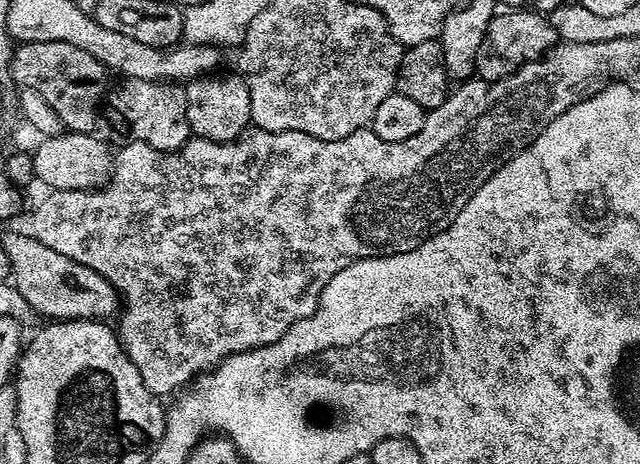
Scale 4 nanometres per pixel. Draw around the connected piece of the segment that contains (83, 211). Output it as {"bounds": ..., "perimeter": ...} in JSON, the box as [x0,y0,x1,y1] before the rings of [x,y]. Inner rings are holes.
{"bounds":[30,41,615,398],"perimeter":[[[589,41],[591,48],[560,48],[555,55],[546,53],[542,58],[533,58],[522,63],[521,68],[503,76],[500,80],[492,79],[488,82],[483,78],[471,78],[471,88],[463,88],[451,104],[443,99],[439,100],[424,115],[422,123],[410,134],[400,140],[386,140],[381,138],[370,127],[359,126],[356,132],[348,136],[339,136],[336,140],[322,136],[311,136],[297,130],[285,129],[283,132],[271,132],[268,129],[256,126],[247,126],[229,140],[202,140],[200,138],[188,139],[187,143],[178,152],[162,152],[162,150],[132,139],[119,153],[114,153],[113,167],[109,172],[109,179],[102,186],[94,190],[85,188],[60,188],[48,191],[47,197],[35,208],[31,216],[30,235],[37,238],[57,254],[65,254],[65,258],[73,258],[73,262],[81,262],[115,287],[121,297],[121,311],[118,313],[117,335],[123,344],[127,357],[137,366],[141,374],[141,382],[156,398],[170,397],[184,389],[200,374],[206,373],[215,367],[219,361],[230,356],[232,352],[259,347],[270,344],[279,339],[287,331],[287,325],[302,320],[315,311],[317,303],[316,288],[324,278],[331,275],[336,268],[349,257],[366,253],[368,250],[383,250],[386,244],[399,246],[410,236],[418,237],[425,228],[430,229],[435,219],[447,208],[447,203],[459,192],[459,187],[490,158],[494,152],[499,152],[518,132],[523,132],[539,116],[539,111],[554,98],[558,92],[567,92],[570,88],[583,88],[594,80],[611,78],[615,73],[615,44],[605,41]]]}

